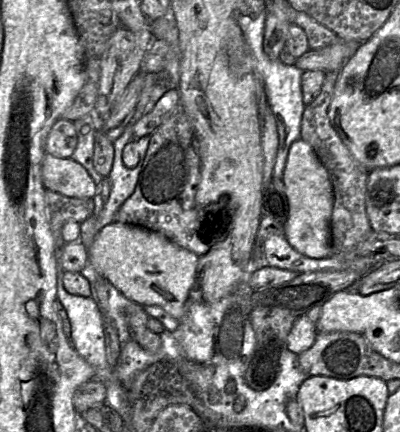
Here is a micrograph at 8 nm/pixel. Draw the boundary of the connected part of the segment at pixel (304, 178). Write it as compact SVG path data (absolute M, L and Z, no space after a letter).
M298 139L288 151L284 173L281 179L289 202L289 214L284 223L284 236L299 253L315 259L331 256L330 222L334 195L329 173L313 148Z

